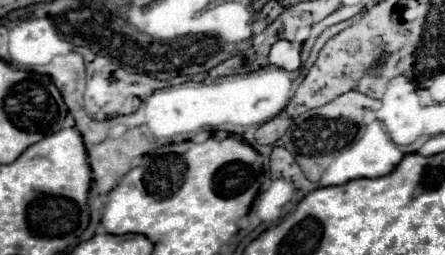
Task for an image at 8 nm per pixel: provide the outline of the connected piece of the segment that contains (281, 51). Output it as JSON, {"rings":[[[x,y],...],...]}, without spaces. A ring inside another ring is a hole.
{"rings":[[[279,40],[271,46],[271,52],[269,52],[269,62],[277,68],[283,68],[283,70],[289,70],[289,72],[295,72],[299,70],[301,66],[301,50],[295,48],[289,40]]]}

